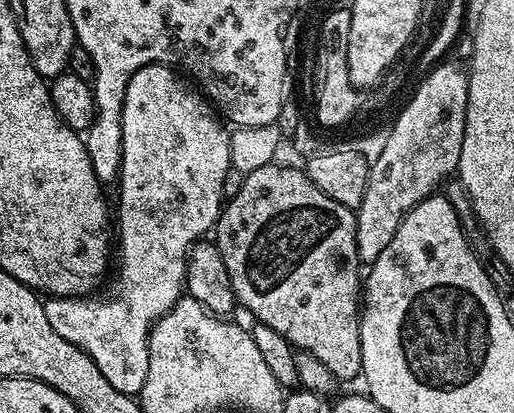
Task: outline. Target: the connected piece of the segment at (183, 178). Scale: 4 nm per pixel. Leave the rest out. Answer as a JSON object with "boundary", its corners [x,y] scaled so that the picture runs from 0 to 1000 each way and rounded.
{"boundary":[[[292,155],[274,169],[267,169],[251,189],[243,218],[243,247],[239,249],[239,390],[228,429],[228,448],[232,446],[232,523],[228,513],[232,671],[210,692],[208,707],[195,705],[191,712],[163,712],[160,717],[111,717],[84,726],[88,770],[95,770],[95,789],[103,789],[103,799],[111,799],[111,809],[119,809],[119,818],[126,818],[126,828],[142,828],[142,838],[150,838],[160,852],[173,857],[173,867],[181,867],[189,896],[196,896],[196,906],[204,906],[212,935],[220,935],[220,944],[232,944],[245,959],[265,961],[272,954],[276,937],[282,935],[282,913],[290,908],[290,828],[286,818],[294,809],[296,789],[348,729],[350,717],[358,714],[364,685],[364,620],[372,610],[372,598],[397,579],[426,533],[428,511],[438,492],[432,470],[432,441],[438,436],[438,416],[451,402],[447,339],[449,320],[444,303],[428,288],[420,264],[405,249],[393,220],[374,211],[339,162],[321,155]]]}

